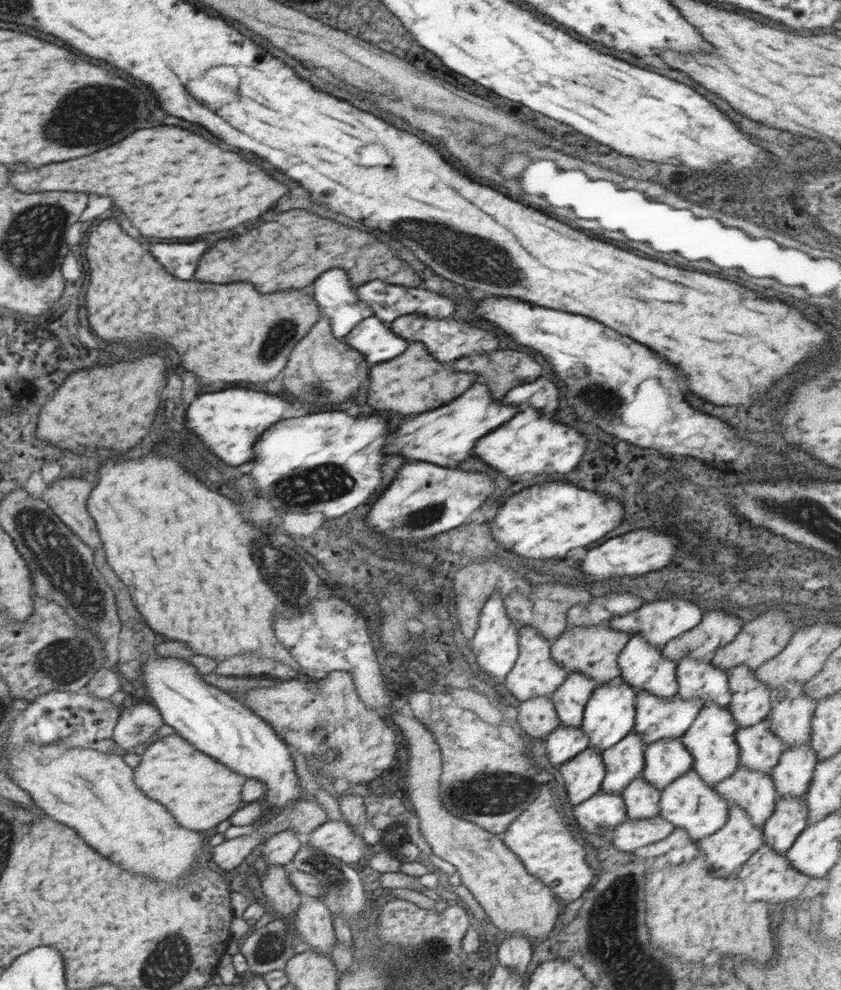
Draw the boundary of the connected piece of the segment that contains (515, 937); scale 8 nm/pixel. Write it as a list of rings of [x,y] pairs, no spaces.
[[[521,934],[506,935],[497,951],[499,964],[507,966],[512,972],[525,973],[533,953],[530,944],[530,939]]]

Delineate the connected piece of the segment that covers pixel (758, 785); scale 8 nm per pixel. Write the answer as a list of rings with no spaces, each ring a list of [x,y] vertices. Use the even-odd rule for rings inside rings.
[[[741,766],[713,789],[728,802],[729,807],[739,806],[746,810],[752,824],[758,827],[762,827],[773,815],[778,799],[770,773],[764,774]]]

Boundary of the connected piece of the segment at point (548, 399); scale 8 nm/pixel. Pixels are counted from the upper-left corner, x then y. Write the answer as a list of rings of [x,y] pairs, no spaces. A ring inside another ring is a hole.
[[[552,376],[539,377],[534,382],[523,384],[512,388],[504,398],[502,404],[520,404],[520,406],[534,406],[548,414],[554,412],[554,408],[558,406],[558,381]]]

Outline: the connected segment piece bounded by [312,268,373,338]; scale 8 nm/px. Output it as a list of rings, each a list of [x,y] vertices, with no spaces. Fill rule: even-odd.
[[[332,268],[323,272],[315,278],[312,285],[315,303],[319,306],[321,316],[329,320],[332,334],[336,338],[345,337],[359,322],[373,316],[371,308],[357,297],[357,287],[351,285],[344,268]]]

